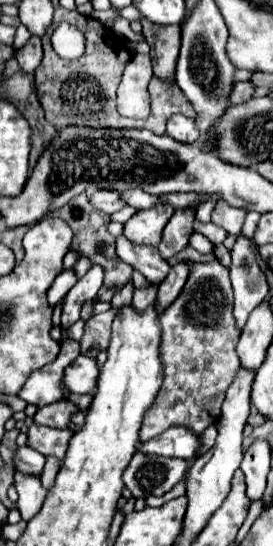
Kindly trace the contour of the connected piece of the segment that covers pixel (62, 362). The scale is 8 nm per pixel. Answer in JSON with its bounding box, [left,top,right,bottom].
[22,340,80,408]

